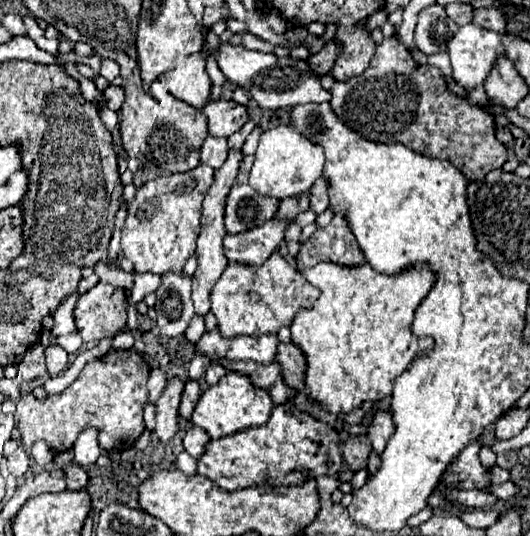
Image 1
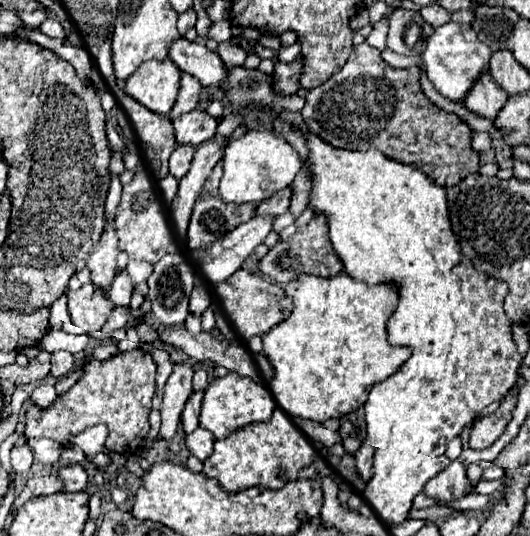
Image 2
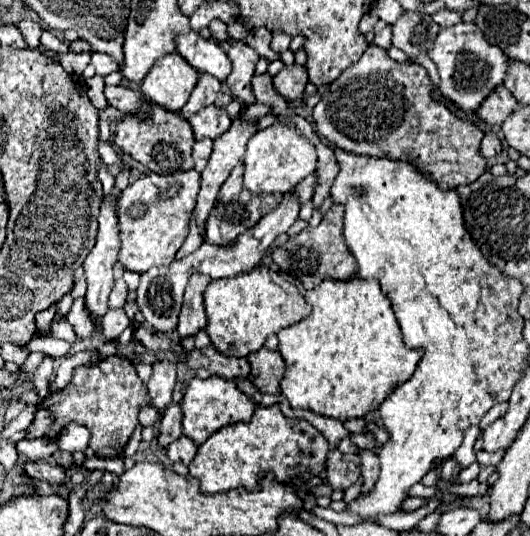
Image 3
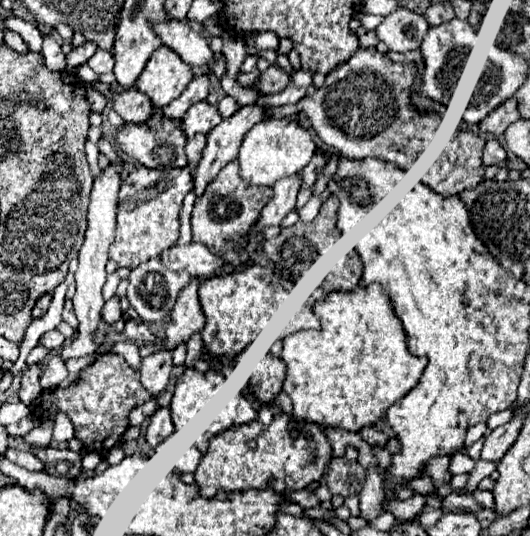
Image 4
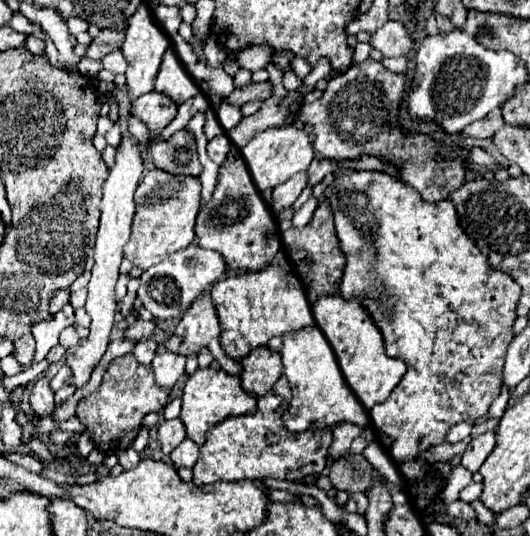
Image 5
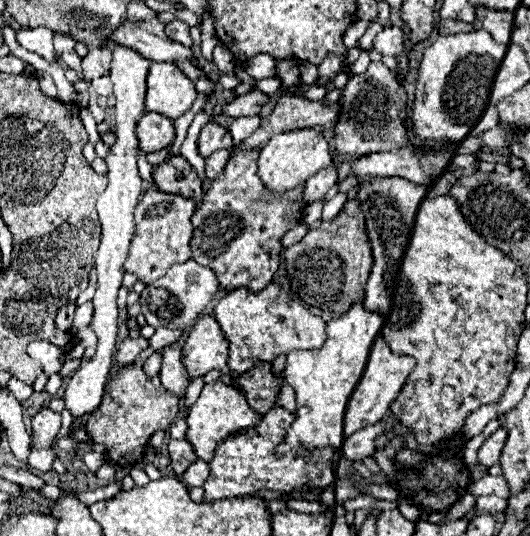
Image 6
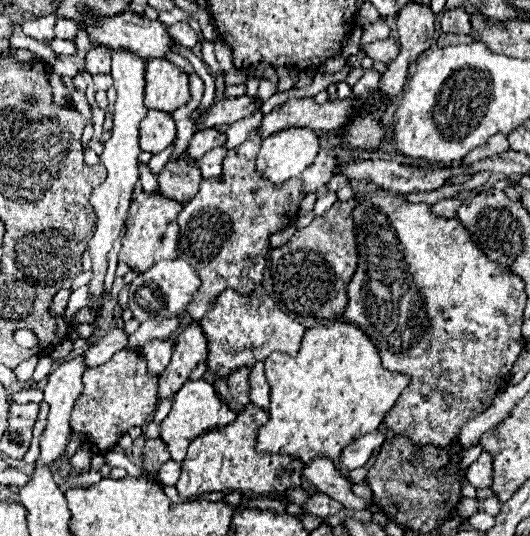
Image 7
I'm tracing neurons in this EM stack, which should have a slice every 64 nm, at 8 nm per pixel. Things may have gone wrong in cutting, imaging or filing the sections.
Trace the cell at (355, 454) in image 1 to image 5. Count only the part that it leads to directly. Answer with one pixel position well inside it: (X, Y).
(352, 473)

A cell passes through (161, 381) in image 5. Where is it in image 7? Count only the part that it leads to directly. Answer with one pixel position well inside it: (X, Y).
(158, 352)

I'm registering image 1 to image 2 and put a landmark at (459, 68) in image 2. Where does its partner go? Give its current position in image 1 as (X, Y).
(481, 66)

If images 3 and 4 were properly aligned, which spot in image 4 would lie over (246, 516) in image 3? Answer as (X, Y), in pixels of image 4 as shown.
(252, 520)

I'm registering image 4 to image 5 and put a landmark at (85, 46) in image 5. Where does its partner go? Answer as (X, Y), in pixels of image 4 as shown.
(72, 49)

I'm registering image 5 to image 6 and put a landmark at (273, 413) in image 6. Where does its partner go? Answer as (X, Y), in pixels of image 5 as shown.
(263, 399)

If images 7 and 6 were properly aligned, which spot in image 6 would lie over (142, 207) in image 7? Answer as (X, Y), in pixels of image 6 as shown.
(147, 211)

